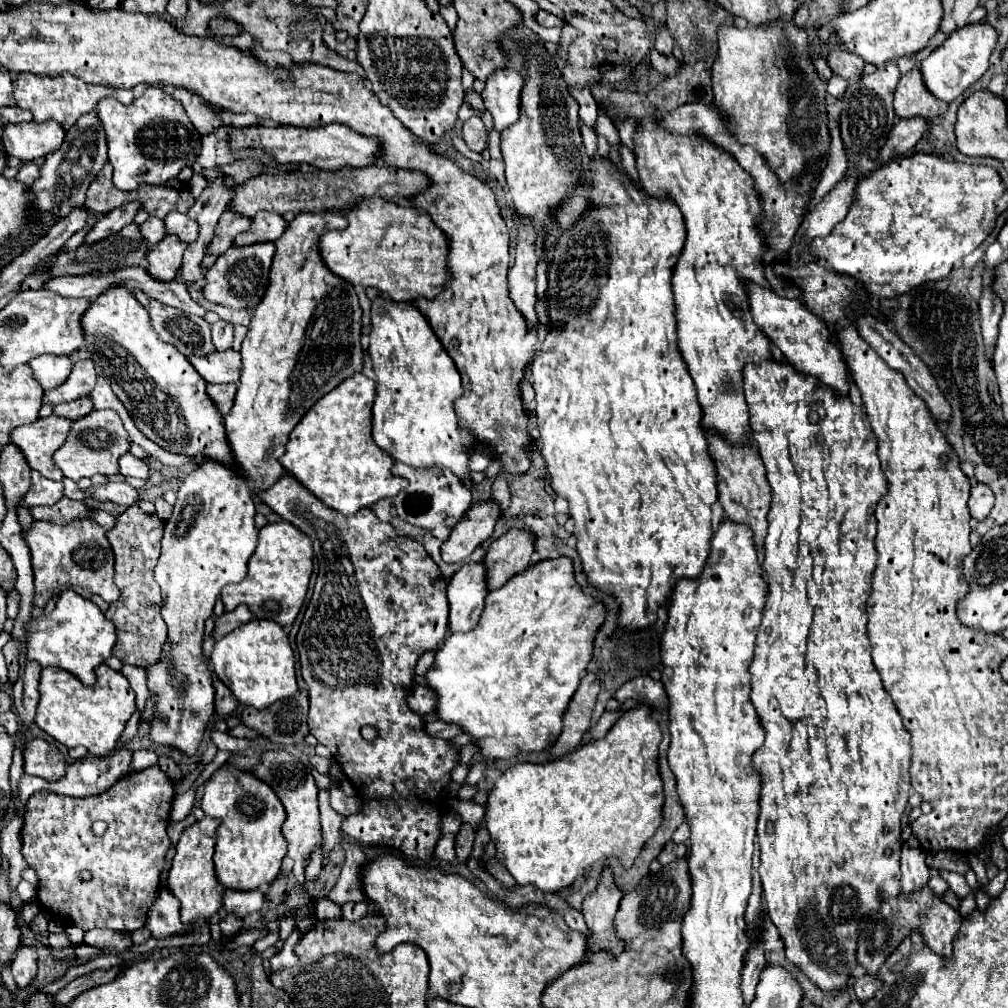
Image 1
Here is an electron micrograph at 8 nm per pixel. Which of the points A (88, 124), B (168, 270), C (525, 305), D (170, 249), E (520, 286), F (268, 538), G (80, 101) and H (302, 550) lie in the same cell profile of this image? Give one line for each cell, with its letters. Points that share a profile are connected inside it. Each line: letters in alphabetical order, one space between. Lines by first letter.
A
B D
C E
F H
G

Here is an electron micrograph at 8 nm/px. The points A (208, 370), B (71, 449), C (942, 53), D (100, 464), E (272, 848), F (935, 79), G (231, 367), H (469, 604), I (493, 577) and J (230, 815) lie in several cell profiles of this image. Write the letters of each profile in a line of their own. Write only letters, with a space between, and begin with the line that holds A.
A G
B D
C F
E J
H
I

